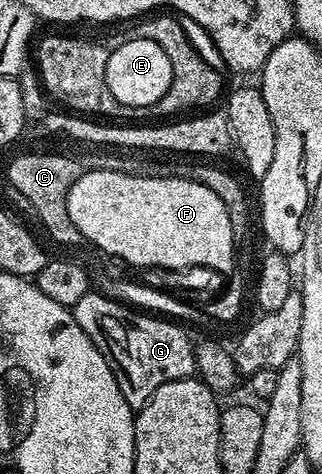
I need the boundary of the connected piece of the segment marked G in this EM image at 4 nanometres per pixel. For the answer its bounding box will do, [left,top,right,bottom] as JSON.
[86,291,197,399]

